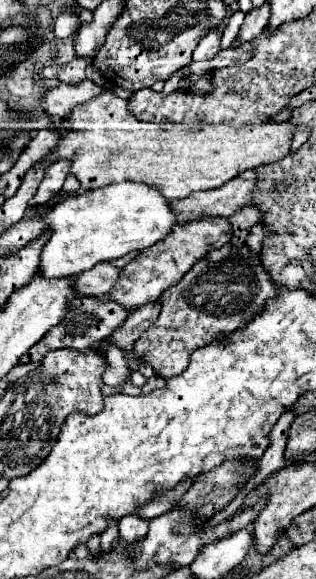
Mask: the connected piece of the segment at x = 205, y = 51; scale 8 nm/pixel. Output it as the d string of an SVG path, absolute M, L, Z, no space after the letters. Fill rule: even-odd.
M218 27L210 29L210 31L202 37L202 41L198 43L198 47L194 49L192 59L194 59L194 61L214 59L214 57L218 55L218 51L220 51L220 39L222 39L222 31L220 31Z

